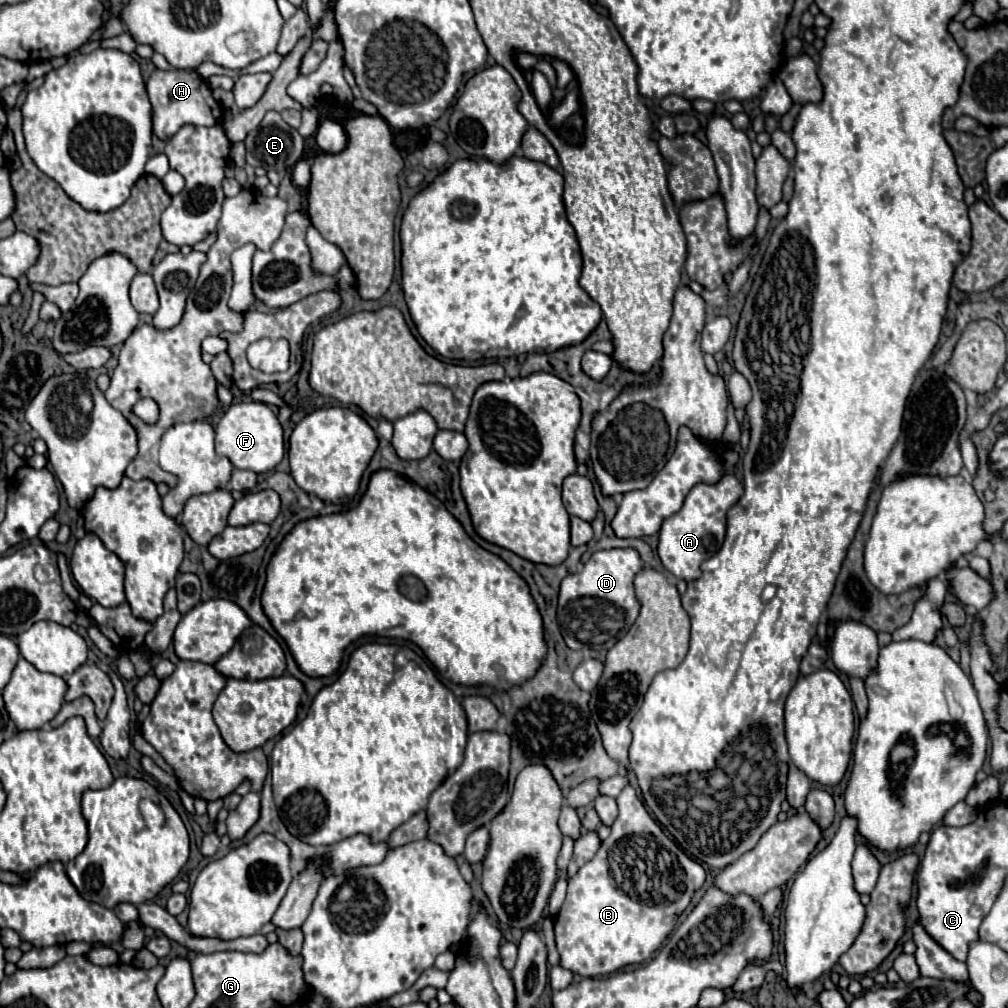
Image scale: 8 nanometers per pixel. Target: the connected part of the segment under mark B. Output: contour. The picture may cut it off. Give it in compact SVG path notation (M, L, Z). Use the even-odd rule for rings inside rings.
M626 786L620 792L620 796L616 798L616 804L618 804L620 814L618 814L616 822L612 824L610 836L602 842L596 856L590 862L586 862L574 878L570 878L566 900L564 900L560 912L556 914L556 920L554 920L556 948L560 952L560 964L570 972L574 972L578 976L588 976L588 978L594 978L598 974L610 974L610 972L616 972L616 970L628 966L628 964L640 964L640 962L648 960L660 948L660 944L666 940L666 936L674 930L678 914L684 912L684 908L690 904L690 898L704 884L704 878L706 878L704 868L698 862L694 862L692 858L688 858L662 832L662 828L646 812L644 804L640 802L640 798L636 796L636 790L632 786ZM634 862L652 862L652 864L660 864L660 866L670 864L670 868L668 868L670 872L660 872L660 866L656 866L656 870L658 870L656 874L660 878L660 884L662 884L662 878L666 880L670 876L670 884L668 884L670 892L660 892L660 886L656 890L654 876L650 878L652 880L650 888L644 888L642 892L634 890L630 894L626 888L620 888L616 884L616 878L614 878L614 868L618 864L634 864Z

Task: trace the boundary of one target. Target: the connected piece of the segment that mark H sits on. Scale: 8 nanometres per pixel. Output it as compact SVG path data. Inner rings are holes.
M154 70L146 82L148 96L154 108L154 134L160 140L170 140L182 126L216 126L222 120L222 108L214 100L212 90L204 78L198 78L194 70Z

